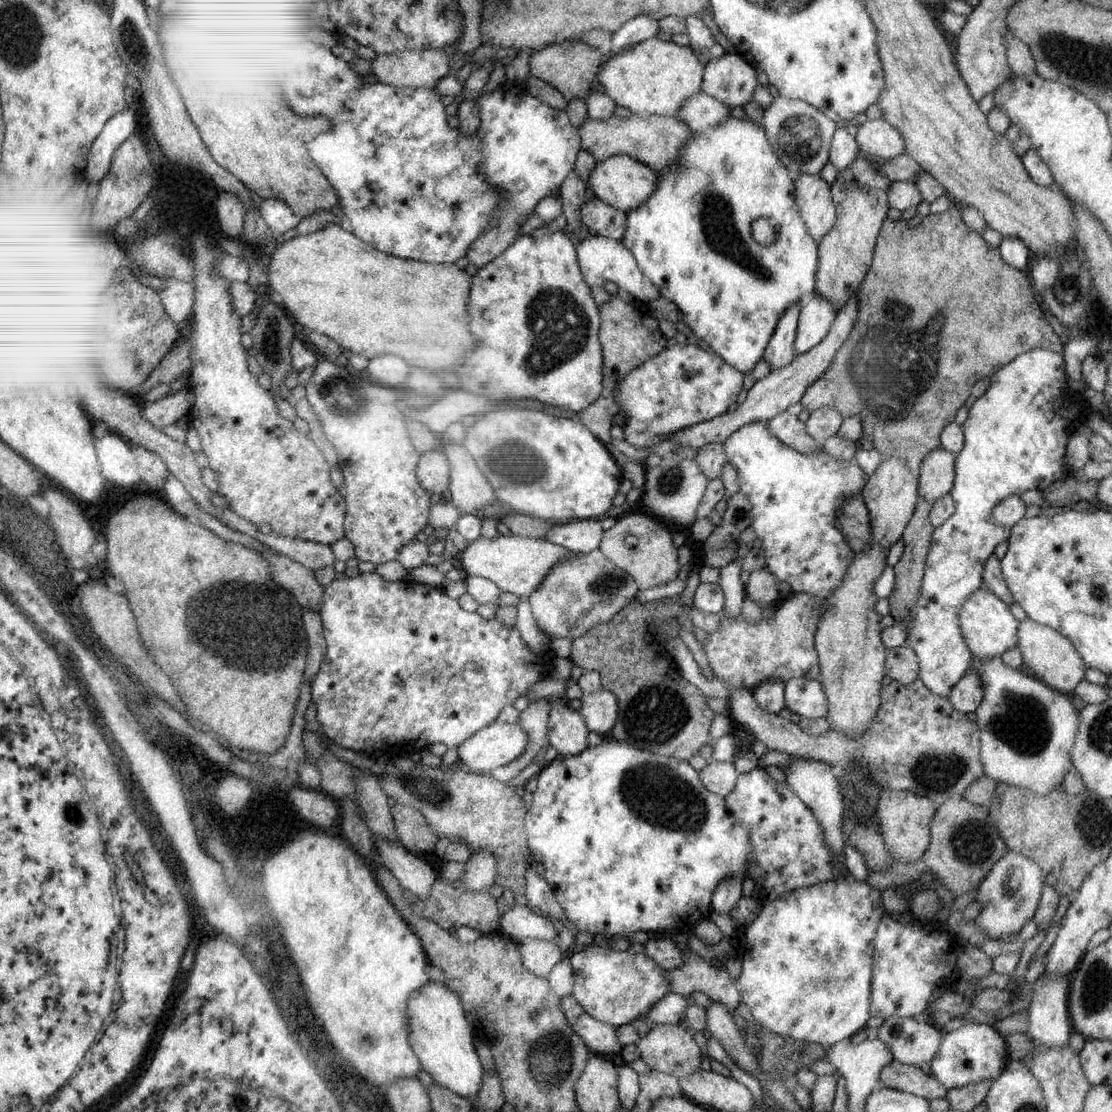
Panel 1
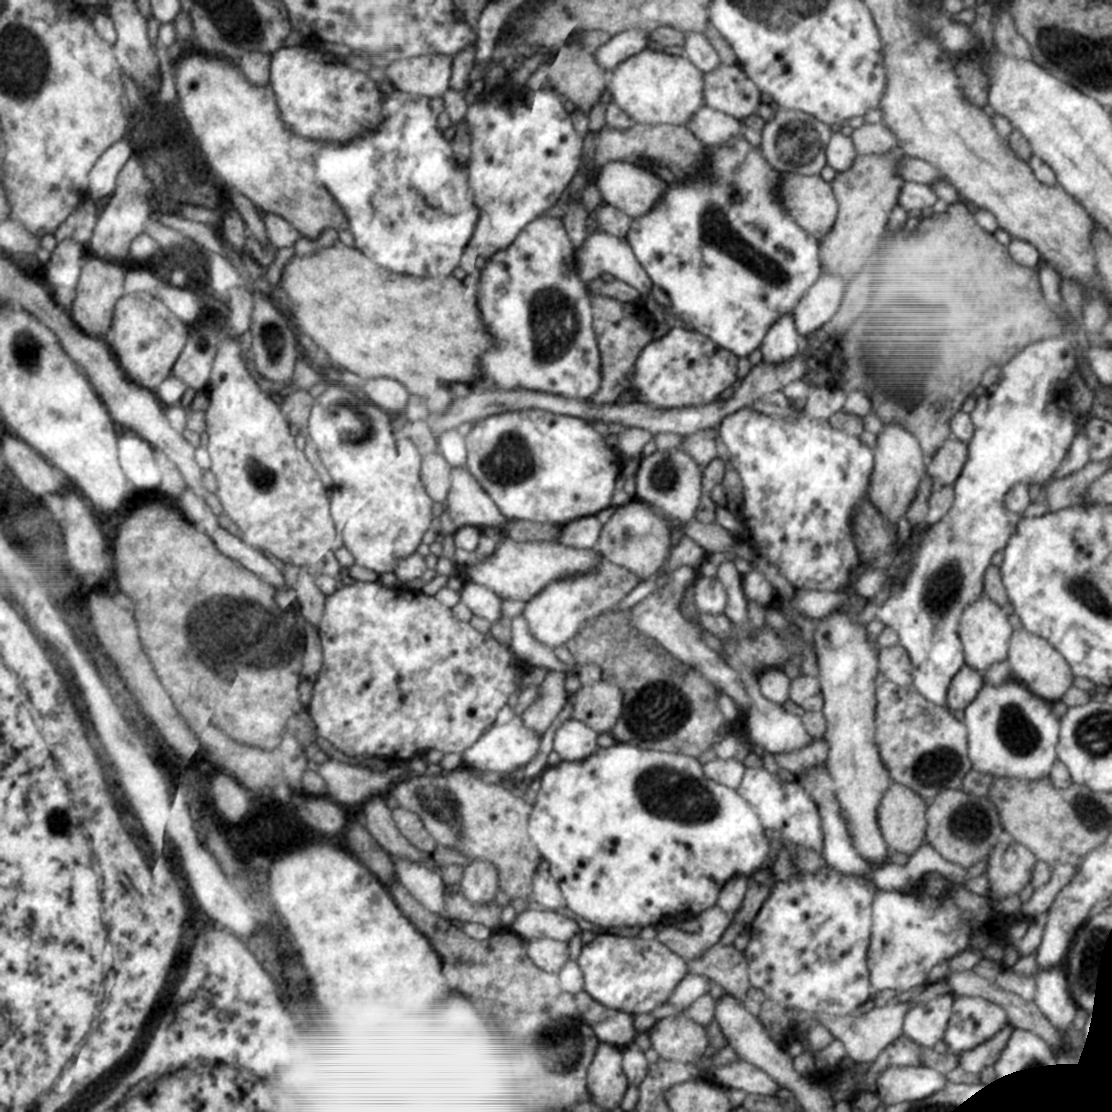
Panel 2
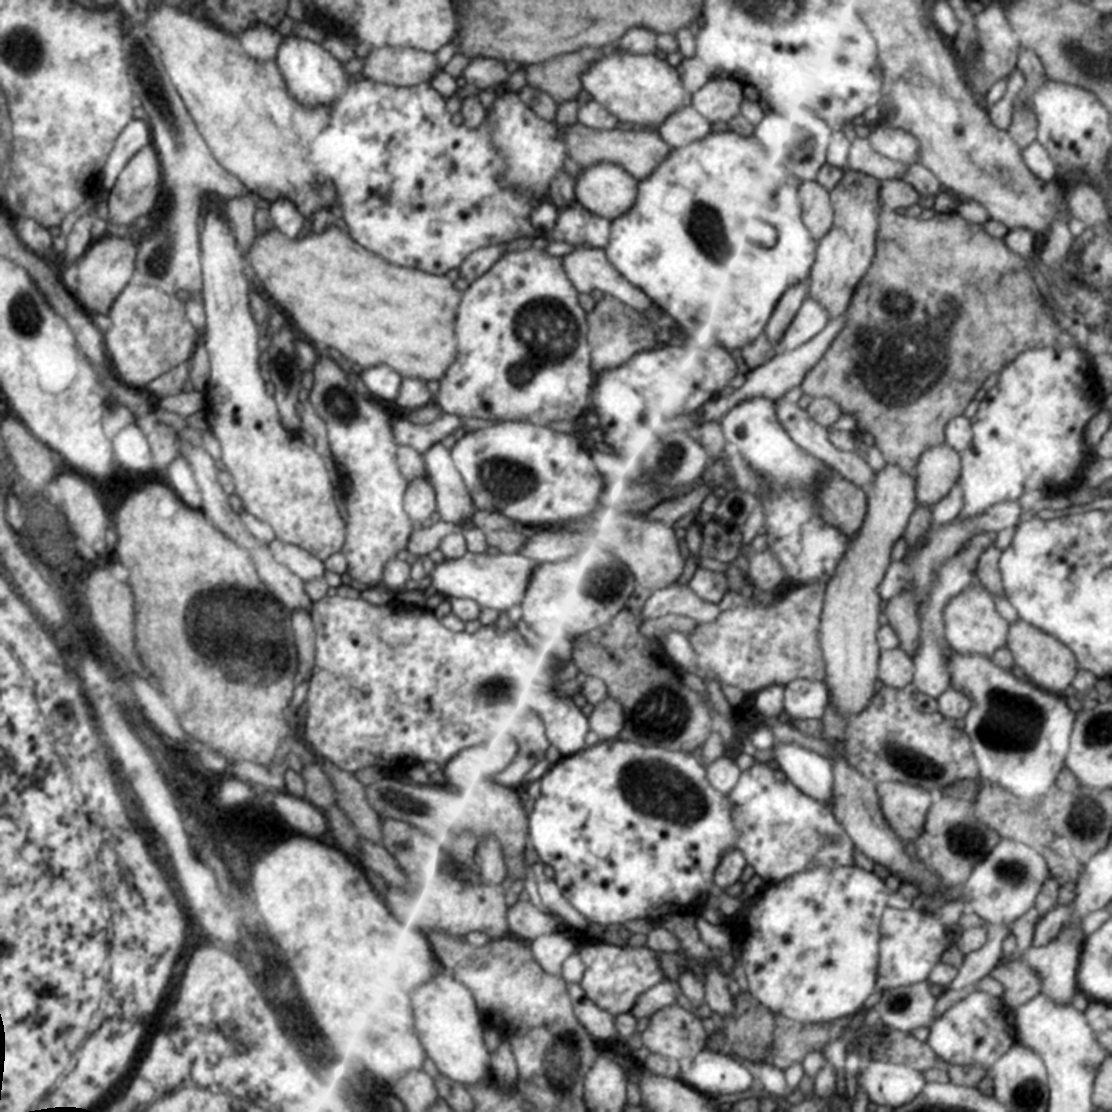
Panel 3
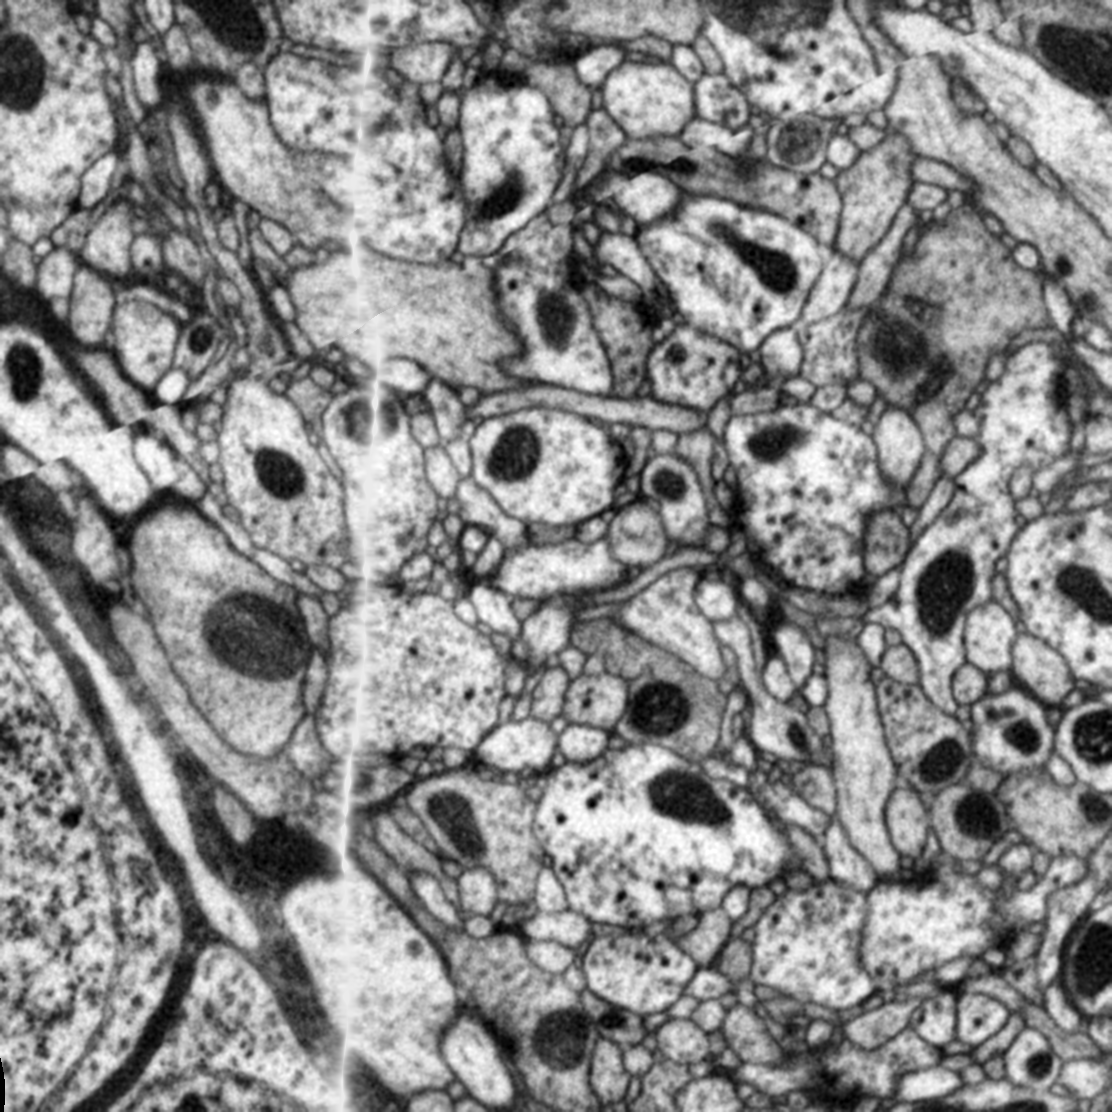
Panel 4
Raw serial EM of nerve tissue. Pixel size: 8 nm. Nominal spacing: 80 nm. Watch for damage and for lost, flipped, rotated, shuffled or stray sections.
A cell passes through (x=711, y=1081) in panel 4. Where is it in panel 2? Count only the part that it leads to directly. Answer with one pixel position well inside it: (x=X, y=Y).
(x=707, y=1103)

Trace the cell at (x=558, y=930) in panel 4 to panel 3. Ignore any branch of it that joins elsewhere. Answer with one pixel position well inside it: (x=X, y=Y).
(x=526, y=922)

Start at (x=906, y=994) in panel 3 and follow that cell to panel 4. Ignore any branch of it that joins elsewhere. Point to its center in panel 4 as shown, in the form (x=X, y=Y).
(x=935, y=1020)

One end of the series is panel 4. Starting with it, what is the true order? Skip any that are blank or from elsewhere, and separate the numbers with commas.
4, 2, 1, 3

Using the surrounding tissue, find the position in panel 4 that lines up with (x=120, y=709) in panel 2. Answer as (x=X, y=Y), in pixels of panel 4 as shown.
(x=133, y=703)

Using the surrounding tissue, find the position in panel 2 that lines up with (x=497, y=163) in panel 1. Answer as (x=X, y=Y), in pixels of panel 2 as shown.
(x=492, y=174)

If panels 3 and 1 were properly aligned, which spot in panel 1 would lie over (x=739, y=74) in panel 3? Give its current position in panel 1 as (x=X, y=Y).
(x=749, y=51)

